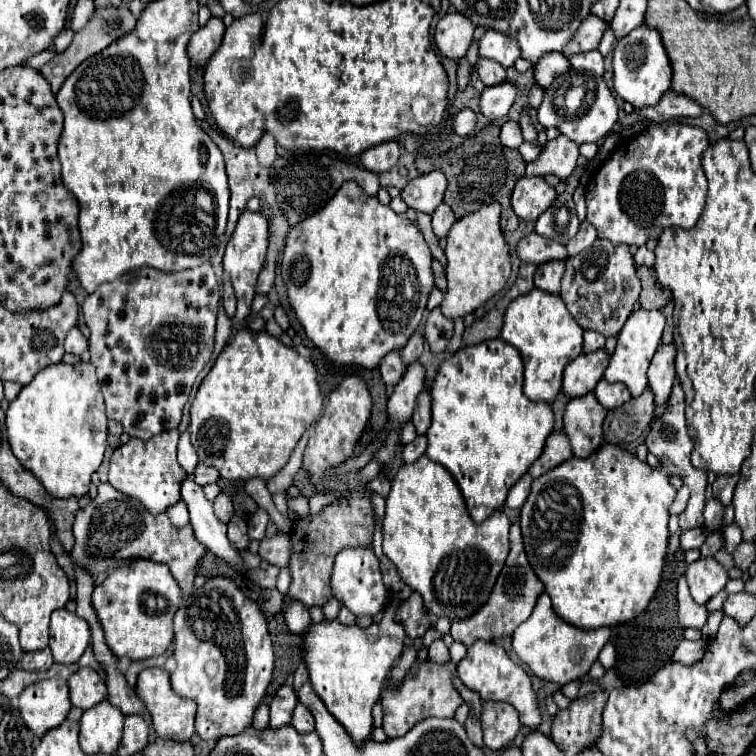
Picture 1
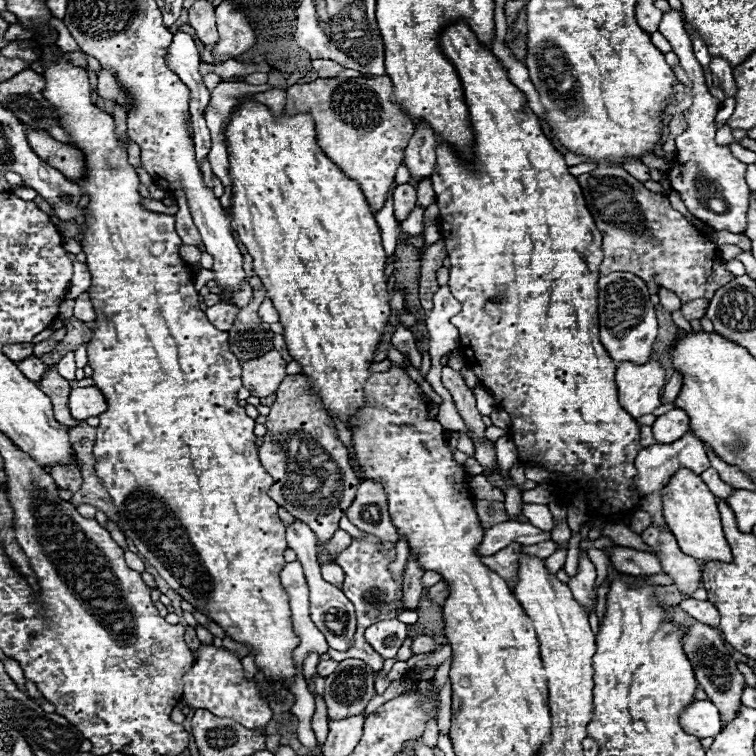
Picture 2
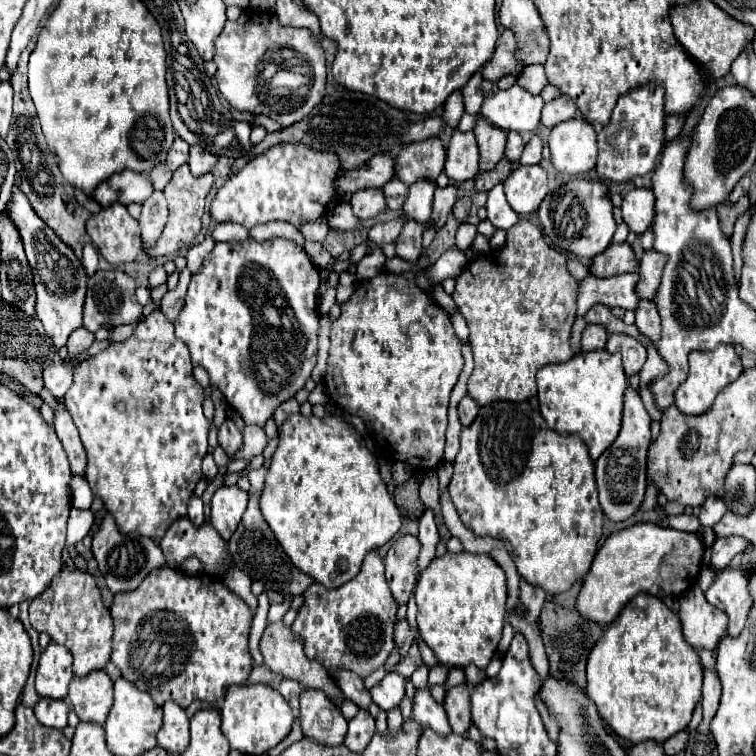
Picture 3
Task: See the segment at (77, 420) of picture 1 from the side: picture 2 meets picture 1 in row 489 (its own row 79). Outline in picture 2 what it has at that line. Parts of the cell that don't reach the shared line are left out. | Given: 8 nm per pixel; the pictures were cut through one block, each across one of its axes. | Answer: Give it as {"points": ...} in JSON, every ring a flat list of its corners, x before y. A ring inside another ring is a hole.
{"points":[[52,44,40,46,40,52,42,52,40,62,44,64,44,78,46,78,46,88,42,90,42,96,46,96,46,100,50,100,50,104,54,104,54,108,58,112,60,128,70,136,72,146,80,148,84,152,84,160,86,160,86,174,82,176,82,180,76,180,78,186,82,188,82,196,90,198,90,204,86,206,86,224,82,230,80,244,82,244,82,250,86,254,86,264,92,274,92,284,88,288,88,294,92,300,94,312,96,312,96,320,92,322,92,338,90,338,90,342,86,342,86,348,88,348,88,364,94,370,92,380,94,380,96,388,106,396,106,402,108,402,108,410,100,414,100,424,96,428,96,444,94,444,96,476,104,484,104,488,110,492,114,506,118,508,118,516,120,516,124,534,134,542,134,546,138,548,138,554,158,570,158,574,170,584,170,588,174,588,182,598,186,598,194,608,198,608,210,620,218,622,232,640,250,644,250,650,256,652,258,668,262,672,266,672,266,678,270,682,282,680,284,686,290,686,292,678,296,676,296,666,292,662,292,650,298,646,298,636,292,630,288,596,286,596,286,592,280,584,280,578,278,578,282,564,286,564,284,562,284,550,286,550,284,530,286,530,286,526,278,518,278,504,274,504,274,500,268,496,268,490,274,484,274,478,262,468,262,464,258,460,258,446,256,446,256,436,254,436,256,422,250,416,246,416,246,410,242,406,238,406,236,394,242,388,242,378,240,378,242,366,236,360,236,356,230,352,228,332,214,328,208,322,206,314,200,310,200,300,198,300,200,294,194,288,192,266,180,258,182,242,180,242,180,236,176,234,175,216,150,212,150,210,142,208,142,196,138,192,140,180,136,174,136,166,128,164,128,154,126,154,128,140,120,142,120,138,116,134,114,118,108,112,100,110,92,102,92,88,88,82,88,72,84,68,68,62,68,58,62,50,58,50,58,58,54,60,54,52,50,50,50,46]]}

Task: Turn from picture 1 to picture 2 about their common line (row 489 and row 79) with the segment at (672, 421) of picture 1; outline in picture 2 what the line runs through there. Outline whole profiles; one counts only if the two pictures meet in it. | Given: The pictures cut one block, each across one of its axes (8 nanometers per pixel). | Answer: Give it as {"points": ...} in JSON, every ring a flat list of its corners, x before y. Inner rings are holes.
{"points":[[668,10,660,22,660,34,666,36,666,40,672,44,672,50,678,54,680,58,680,66,684,68,686,76,692,82,692,106,690,110,684,114,686,120,686,130,674,140,676,142,676,158,668,170,668,180,672,190,676,190,682,198,682,202,686,204,686,208,700,218,702,222,706,222,708,226,712,226,714,230,728,230,734,234,742,234,746,230,746,212,748,212,748,196,750,196,750,188,746,184,746,164,740,162,738,158,732,156,728,146,718,146,714,142,714,134,716,134,716,126,714,126,714,116,720,110,720,100,714,98,708,92,706,86,706,78,704,78,704,70,698,64,698,60,694,58,694,50,692,50,692,40,690,34,684,28,682,16,678,10],[710,198,722,198,728,206,726,212,716,214,710,210,708,202]]}

